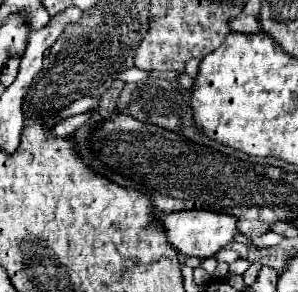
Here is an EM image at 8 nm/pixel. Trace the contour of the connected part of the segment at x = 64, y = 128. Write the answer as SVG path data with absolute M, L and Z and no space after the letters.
M82 113L82 115L74 115L74 117L70 117L70 119L64 119L62 123L58 123L58 125L52 129L52 135L54 135L54 137L66 137L66 135L70 135L76 127L84 125L88 119L90 119L90 113Z

